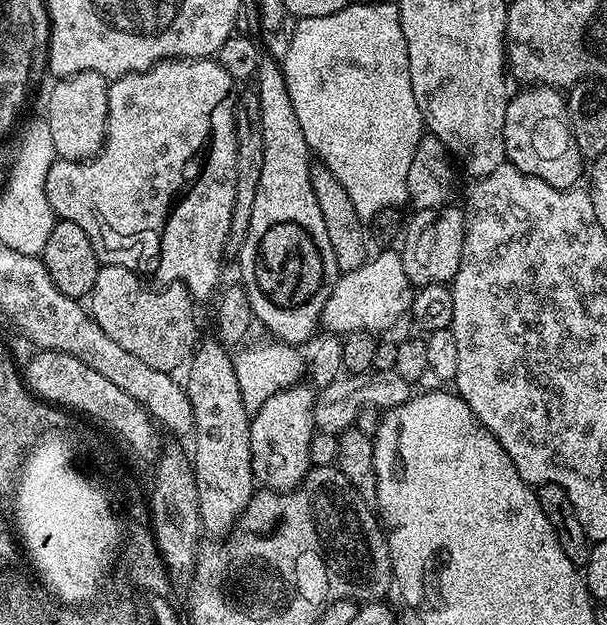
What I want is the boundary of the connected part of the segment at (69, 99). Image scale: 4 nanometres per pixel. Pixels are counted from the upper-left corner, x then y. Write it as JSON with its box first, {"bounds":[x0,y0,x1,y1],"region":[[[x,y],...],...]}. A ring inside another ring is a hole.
{"bounds":[43,71,110,161],"region":[[[84,71],[54,84],[43,117],[51,125],[51,141],[55,141],[57,155],[78,161],[92,159],[105,144],[110,80],[94,71]]]}

